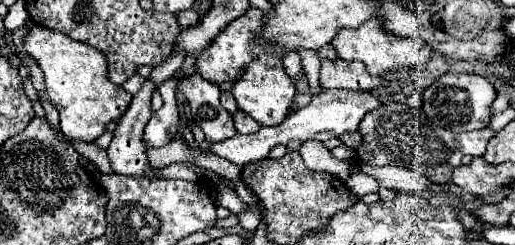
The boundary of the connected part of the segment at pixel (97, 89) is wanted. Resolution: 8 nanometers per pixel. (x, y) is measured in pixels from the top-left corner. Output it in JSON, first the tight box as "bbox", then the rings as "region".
{"bbox":[23,25,131,141],"region":[[[33,25],[23,37],[23,47],[29,57],[37,61],[45,77],[47,99],[57,107],[61,117],[61,131],[75,141],[97,139],[109,121],[121,119],[131,103],[131,93],[123,87],[109,83],[105,57],[85,43],[77,43],[65,33],[51,31],[41,25]]]}

